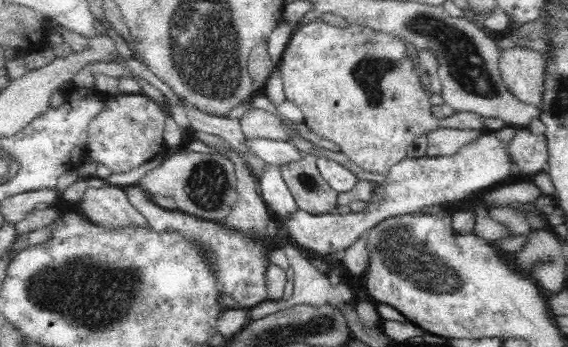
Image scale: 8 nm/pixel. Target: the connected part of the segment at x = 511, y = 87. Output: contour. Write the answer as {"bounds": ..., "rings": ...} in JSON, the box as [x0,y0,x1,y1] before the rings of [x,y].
{"bounds":[497,46,543,105],"rings":[[[523,46],[500,50],[497,54],[497,69],[505,90],[511,96],[528,105],[539,105],[540,85],[543,84],[543,63],[539,60],[539,51]]]}

